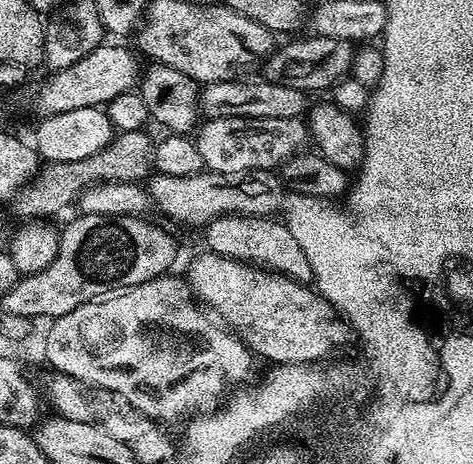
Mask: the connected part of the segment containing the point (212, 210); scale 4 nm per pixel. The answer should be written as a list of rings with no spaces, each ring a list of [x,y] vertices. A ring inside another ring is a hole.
[[[251,169],[245,173],[201,171],[194,175],[153,172],[146,181],[148,199],[153,206],[157,205],[170,220],[180,225],[199,227],[208,226],[220,216],[232,214],[272,217],[283,206],[286,196],[283,187],[281,178],[271,169]]]

